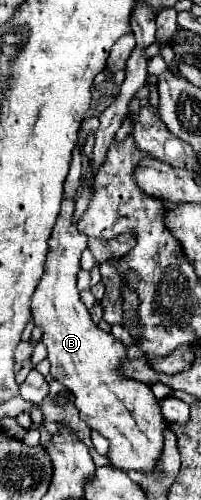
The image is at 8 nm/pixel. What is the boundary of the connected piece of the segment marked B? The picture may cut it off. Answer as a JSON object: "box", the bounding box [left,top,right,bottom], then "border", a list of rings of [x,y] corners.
{"box":[31,199,167,475],"border":[[[65,199],[49,239],[43,277],[31,297],[33,323],[43,331],[41,343],[45,343],[49,351],[47,359],[51,361],[53,379],[71,389],[81,419],[111,443],[107,453],[111,465],[123,471],[133,469],[149,475],[161,455],[163,429],[167,423],[149,385],[117,373],[121,361],[127,357],[125,345],[111,333],[101,331],[79,299],[77,273],[81,271],[81,253],[87,249],[87,235],[77,229],[73,211],[75,199]]]}

